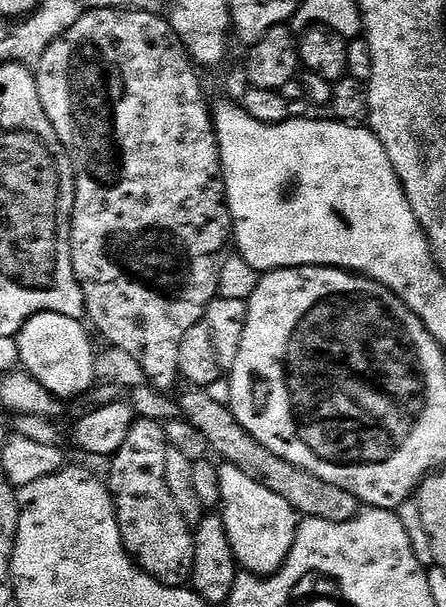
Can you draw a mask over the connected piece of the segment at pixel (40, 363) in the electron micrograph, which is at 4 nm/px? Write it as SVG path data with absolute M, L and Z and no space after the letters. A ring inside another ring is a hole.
M37 313L25 322L16 335L18 361L24 371L60 400L84 397L97 382L97 352L93 350L90 331L87 328L86 331L83 325L80 319L59 313Z

